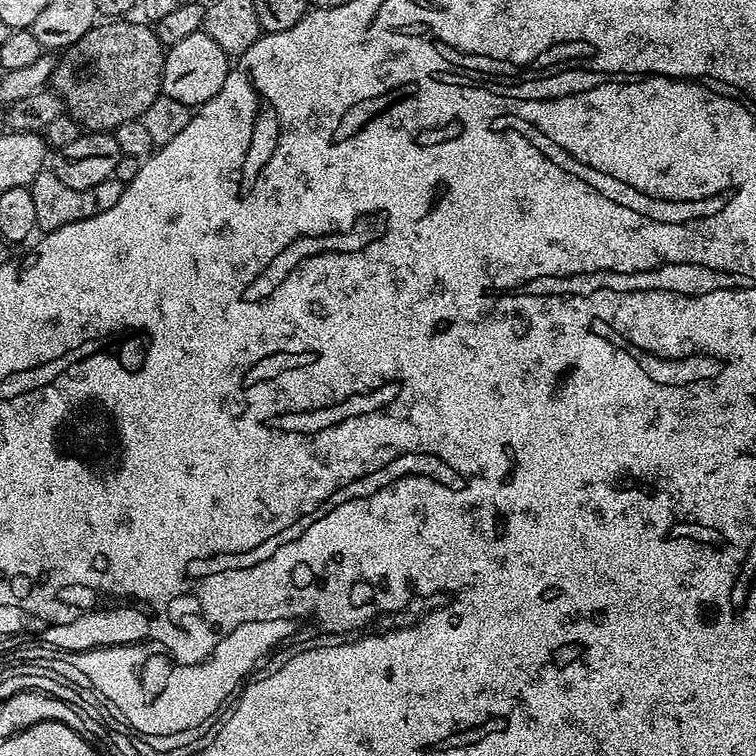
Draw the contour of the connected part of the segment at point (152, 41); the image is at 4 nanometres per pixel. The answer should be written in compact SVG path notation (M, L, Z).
M124 18L97 24L57 59L51 87L83 129L115 131L123 122L141 119L161 95L165 45L158 42L151 25L130 21Z

